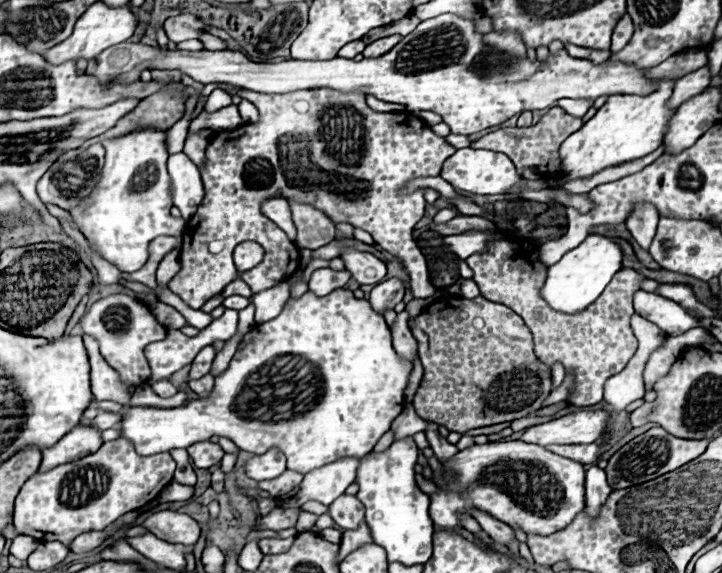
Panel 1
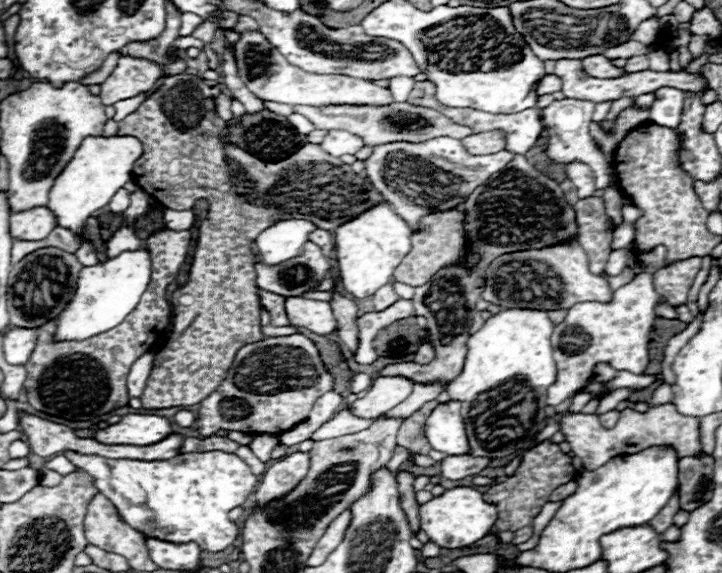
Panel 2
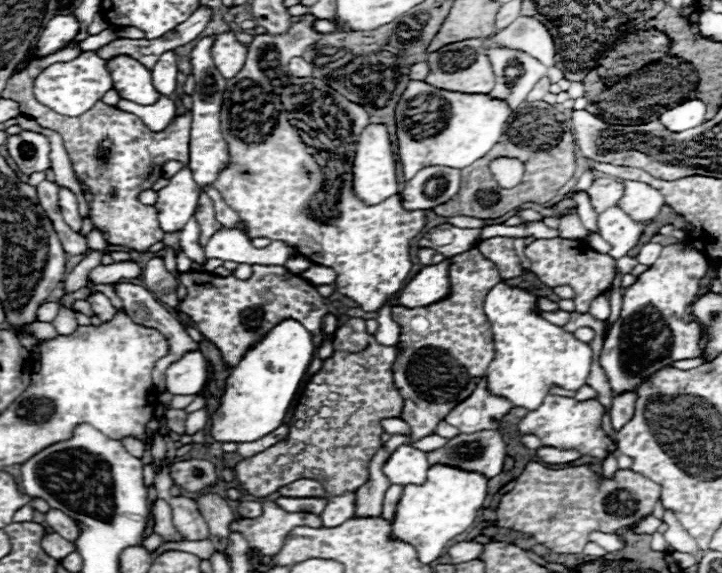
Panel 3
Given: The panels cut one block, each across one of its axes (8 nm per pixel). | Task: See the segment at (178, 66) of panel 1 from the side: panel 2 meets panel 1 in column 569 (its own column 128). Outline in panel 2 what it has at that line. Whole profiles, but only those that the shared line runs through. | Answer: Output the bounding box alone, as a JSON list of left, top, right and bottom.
[100,56,164,106]

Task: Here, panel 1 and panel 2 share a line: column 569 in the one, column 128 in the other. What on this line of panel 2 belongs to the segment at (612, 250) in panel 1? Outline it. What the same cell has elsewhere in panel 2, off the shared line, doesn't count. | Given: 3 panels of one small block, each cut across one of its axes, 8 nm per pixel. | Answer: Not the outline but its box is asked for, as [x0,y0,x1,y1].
[56,250,150,342]

